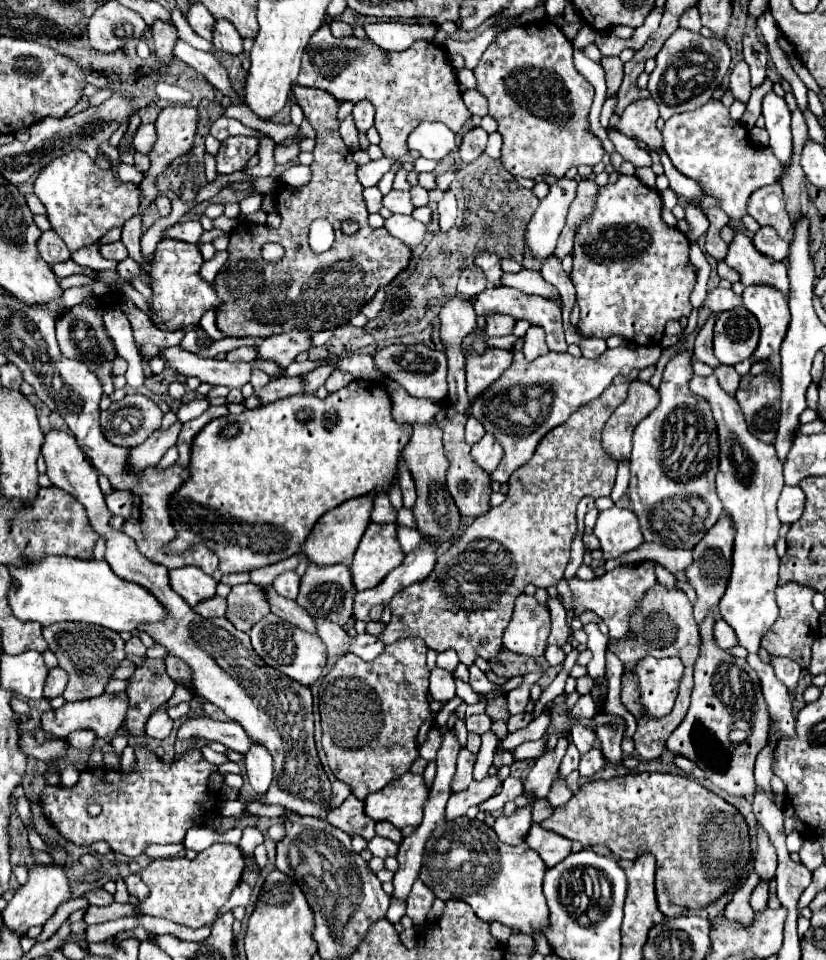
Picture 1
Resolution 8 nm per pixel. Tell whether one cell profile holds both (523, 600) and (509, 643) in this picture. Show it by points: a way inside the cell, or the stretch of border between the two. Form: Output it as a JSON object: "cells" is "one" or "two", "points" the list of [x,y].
{"cells":"one","points":[[516,621]]}

